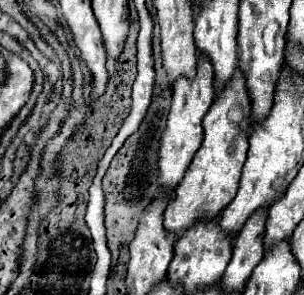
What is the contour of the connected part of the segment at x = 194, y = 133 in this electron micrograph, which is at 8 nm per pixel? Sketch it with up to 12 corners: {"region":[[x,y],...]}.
{"region":[[213,66],[177,78],[159,150],[159,184],[175,190],[203,140]]}

